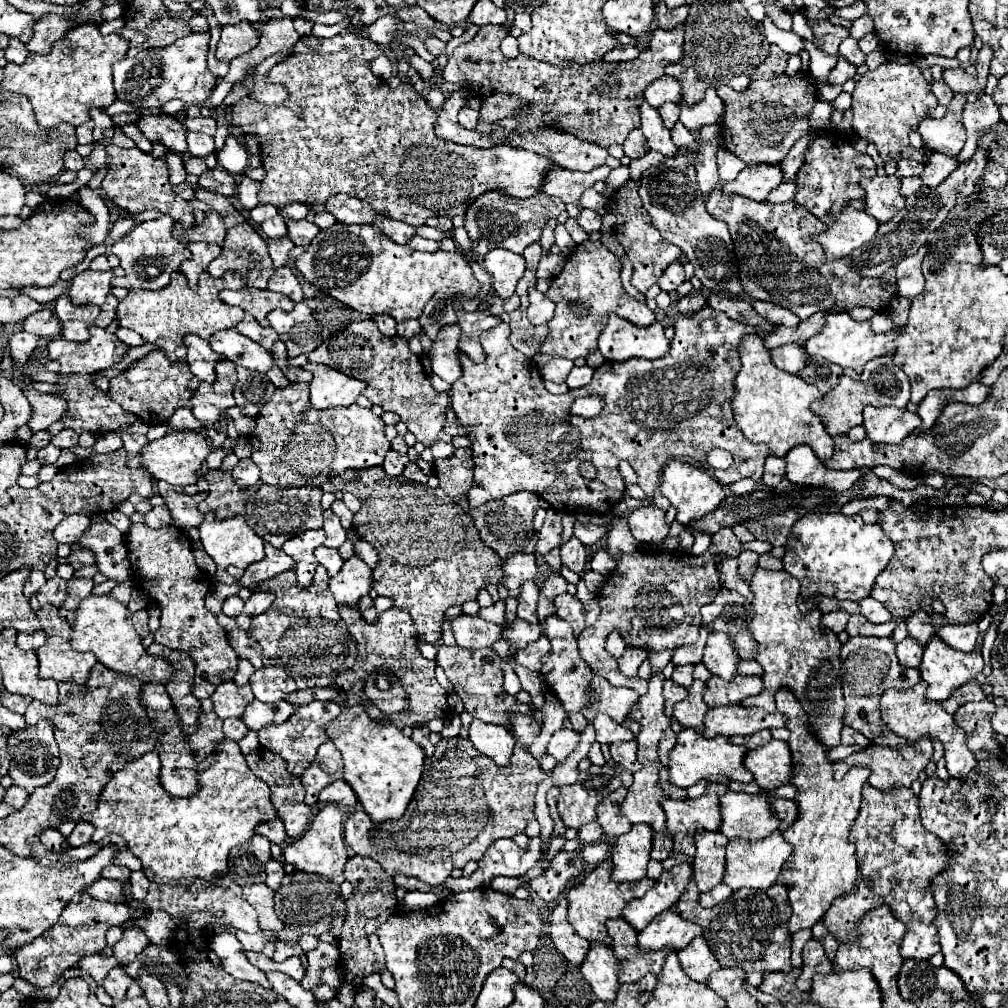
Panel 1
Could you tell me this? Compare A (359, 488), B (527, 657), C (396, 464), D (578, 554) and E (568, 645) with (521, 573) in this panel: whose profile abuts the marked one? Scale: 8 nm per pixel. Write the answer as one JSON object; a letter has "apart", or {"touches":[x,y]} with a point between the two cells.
{"A":{"touches":[501,570]},"B":"apart","C":"apart","D":"apart","E":"apart"}

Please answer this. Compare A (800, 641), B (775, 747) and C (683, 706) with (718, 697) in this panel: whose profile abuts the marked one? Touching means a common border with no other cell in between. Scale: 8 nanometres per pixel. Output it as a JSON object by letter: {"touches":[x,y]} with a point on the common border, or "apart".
{"A":{"touches":[757,693]},"B":"apart","C":{"touches":[702,697]}}

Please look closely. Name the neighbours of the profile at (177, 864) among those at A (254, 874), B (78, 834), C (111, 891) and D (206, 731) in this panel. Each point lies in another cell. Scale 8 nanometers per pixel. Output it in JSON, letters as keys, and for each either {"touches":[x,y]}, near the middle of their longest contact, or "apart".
{"A":{"touches":[239,844]},"B":{"touches":[91,824]},"C":"apart","D":{"touches":[218,743]}}

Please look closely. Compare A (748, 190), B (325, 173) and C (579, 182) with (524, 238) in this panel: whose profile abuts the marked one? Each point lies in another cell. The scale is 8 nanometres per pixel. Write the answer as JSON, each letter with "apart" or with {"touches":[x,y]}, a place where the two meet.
{"A":"apart","B":{"touches":[503,194]},"C":{"touches":[554,197]}}

